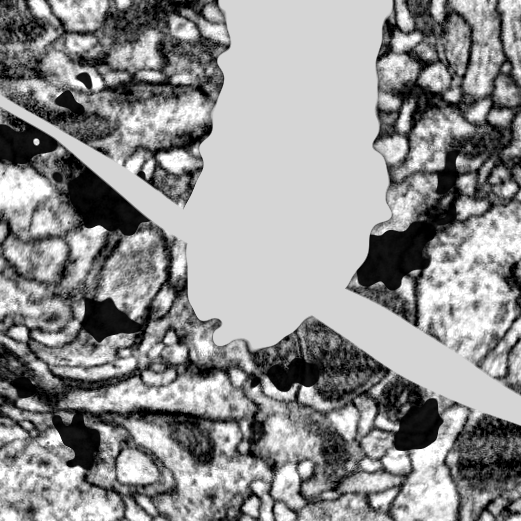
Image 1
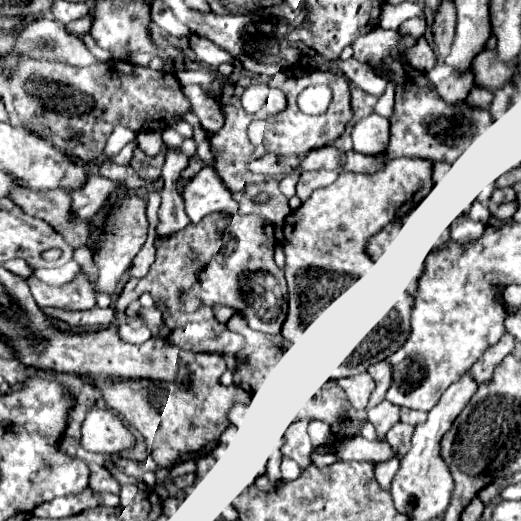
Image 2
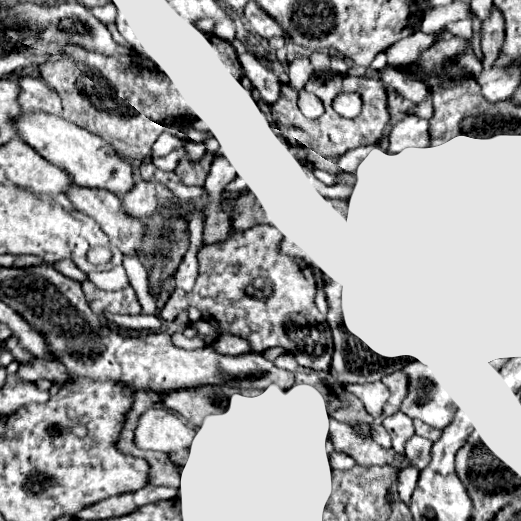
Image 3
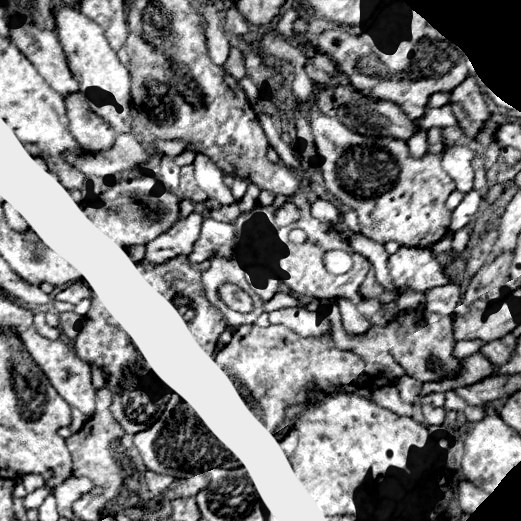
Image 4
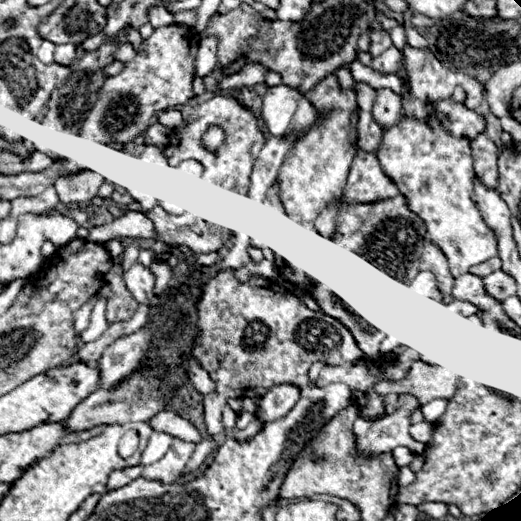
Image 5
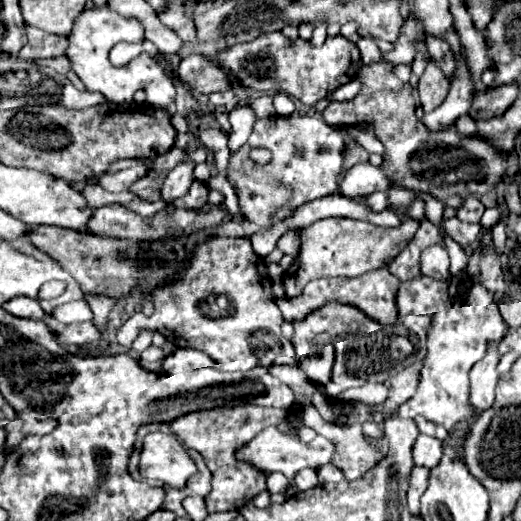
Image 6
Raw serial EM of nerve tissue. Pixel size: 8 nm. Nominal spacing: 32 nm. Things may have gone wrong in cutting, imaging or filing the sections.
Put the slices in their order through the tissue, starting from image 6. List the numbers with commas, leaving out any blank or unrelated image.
6, 5, 3, 2, 1, 4

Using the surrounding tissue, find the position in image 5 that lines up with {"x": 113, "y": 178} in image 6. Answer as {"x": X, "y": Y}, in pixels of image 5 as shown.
{"x": 89, "y": 326}

